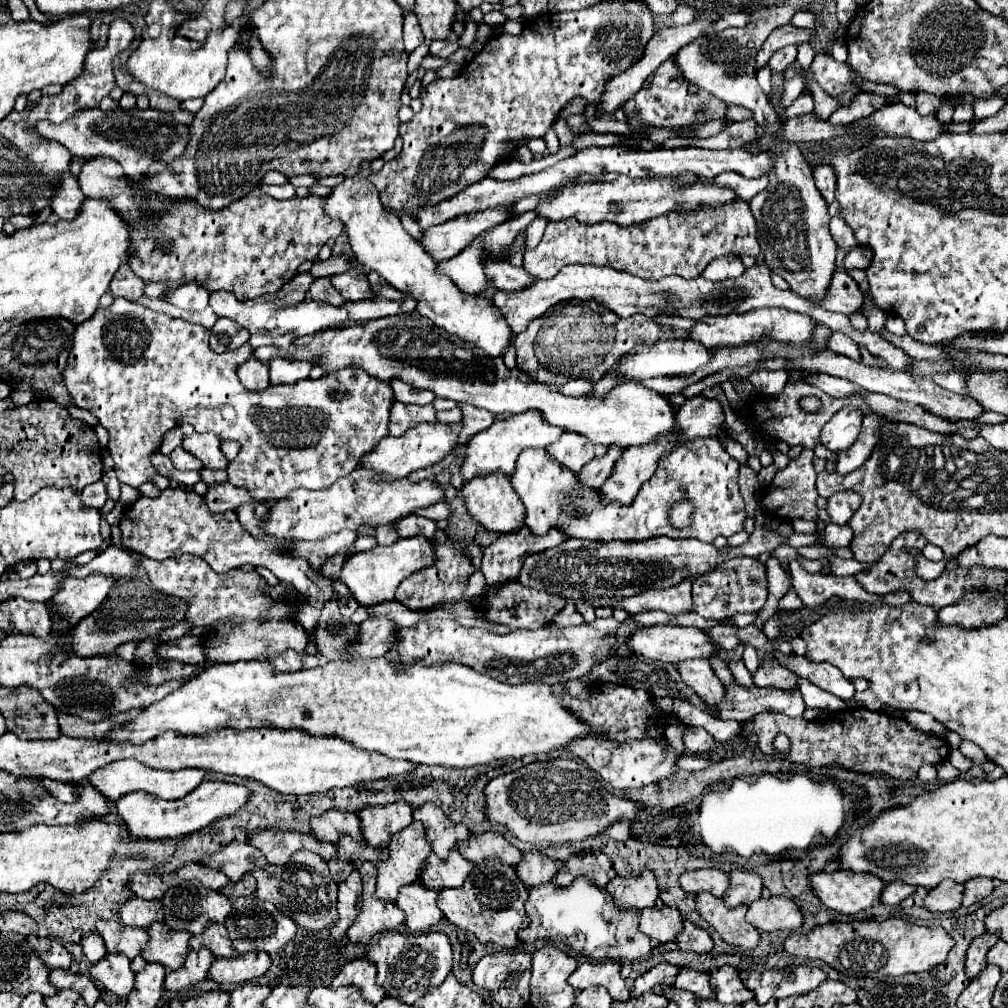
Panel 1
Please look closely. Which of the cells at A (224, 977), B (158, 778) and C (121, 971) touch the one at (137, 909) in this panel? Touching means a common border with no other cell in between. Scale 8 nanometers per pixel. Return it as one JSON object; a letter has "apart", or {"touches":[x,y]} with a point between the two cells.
{"A":"apart","B":"apart","C":"apart"}

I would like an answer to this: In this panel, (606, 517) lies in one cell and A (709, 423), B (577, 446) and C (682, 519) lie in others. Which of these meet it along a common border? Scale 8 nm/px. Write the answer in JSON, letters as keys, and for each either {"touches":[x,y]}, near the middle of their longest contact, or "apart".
{"A":{"touches":[700,436]},"B":{"touches":[560,462]},"C":{"touches":[690,515]}}

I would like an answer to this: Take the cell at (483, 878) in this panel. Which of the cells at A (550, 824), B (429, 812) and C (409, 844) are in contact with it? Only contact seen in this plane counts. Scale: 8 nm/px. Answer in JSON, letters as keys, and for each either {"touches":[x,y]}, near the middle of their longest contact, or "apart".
{"A":"apart","B":"apart","C":"apart"}

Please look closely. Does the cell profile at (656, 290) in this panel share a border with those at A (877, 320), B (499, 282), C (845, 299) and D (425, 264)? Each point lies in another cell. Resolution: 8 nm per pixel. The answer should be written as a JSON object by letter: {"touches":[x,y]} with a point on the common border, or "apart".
{"A":{"touches":[873,332]},"B":{"touches":[517,291]},"C":{"touches":[832,311]},"D":{"touches":[501,314]}}

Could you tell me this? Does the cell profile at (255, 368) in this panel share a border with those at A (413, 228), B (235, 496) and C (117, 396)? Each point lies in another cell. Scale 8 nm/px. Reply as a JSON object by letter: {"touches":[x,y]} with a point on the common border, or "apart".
{"A":"apart","B":"apart","C":{"touches":[241,381]}}

